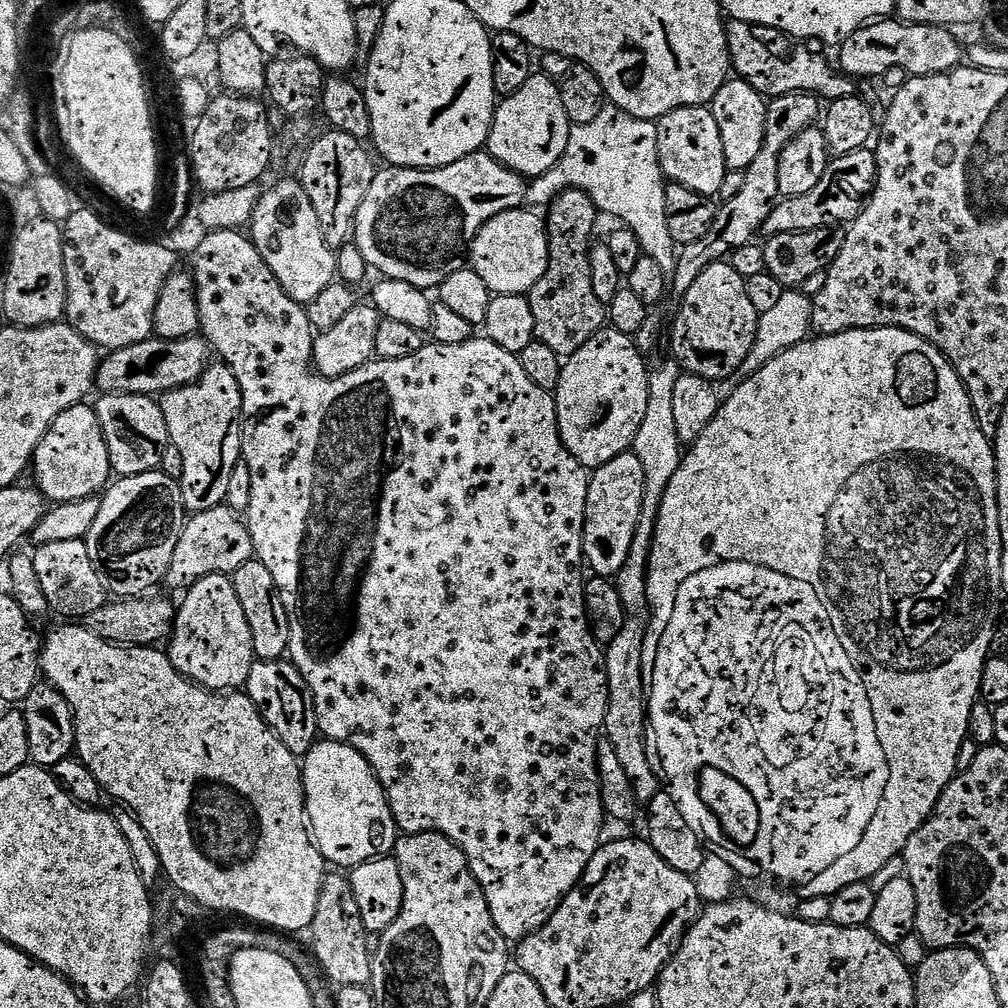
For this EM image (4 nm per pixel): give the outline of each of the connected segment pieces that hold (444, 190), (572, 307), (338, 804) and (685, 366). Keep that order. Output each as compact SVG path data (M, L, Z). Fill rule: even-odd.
M484 150L441 168L421 170L388 166L377 171L376 177L370 182L370 190L366 190L366 198L362 198L362 206L358 206L354 243L373 273L381 272L378 273L381 277L408 282L423 290L436 290L450 274L465 267L470 242L478 230L490 222L490 218L525 203L525 187L525 177L511 172L505 164L497 162Z
M565 188L551 202L547 212L548 269L532 287L528 301L534 314L536 340L550 346L556 356L567 358L606 324L606 306L594 295L588 257L588 249L594 240L592 231L596 228L598 209L582 189Z
M321 739L313 744L311 750L302 758L302 775L304 778L304 811L308 817L308 827L316 849L324 855L329 865L340 870L351 870L357 864L367 860L389 855L395 849L398 829L384 793L384 787L380 785L376 771L368 765L362 754L358 754L358 750L337 740Z
M717 262L706 266L702 274L695 279L690 290L686 290L679 301L676 321L672 324L672 352L685 373L701 376L703 380L725 382L742 366L755 344L761 312L754 310L750 303L750 294L746 294L747 279L730 262Z

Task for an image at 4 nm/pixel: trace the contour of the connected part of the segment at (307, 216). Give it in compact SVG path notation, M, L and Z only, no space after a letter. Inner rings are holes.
M299 179L280 180L273 188L265 187L261 191L251 218L250 239L266 266L270 266L274 278L278 278L282 290L294 302L308 306L311 300L319 301L322 290L337 279L337 253L322 238L318 214L314 214L314 206Z

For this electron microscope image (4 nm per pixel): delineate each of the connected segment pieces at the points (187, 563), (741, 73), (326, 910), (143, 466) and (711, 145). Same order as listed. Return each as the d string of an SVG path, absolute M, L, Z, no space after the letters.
M227 506L211 508L195 513L180 531L178 546L170 562L166 584L179 590L187 590L202 578L231 574L247 560L253 559L252 539L248 525L237 513Z
M729 19L726 27L728 30L728 49L732 59L732 72L739 79L745 80L761 96L773 98L795 92L813 94L825 92L828 98L853 95L853 81L843 74L837 74L834 68L834 73L832 73L832 68L828 65L826 57L819 56L816 52L800 52L797 56L792 56L787 60L784 56L775 56L764 45L764 40L760 37L763 35L744 20Z
M336 870L329 871L325 875L322 890L318 894L318 910L314 914L310 935L312 935L312 952L316 955L321 970L333 980L333 985L358 986L359 984L367 985L369 983L368 979L372 976L372 956L368 953L370 934L364 928L362 913L358 911L358 902L354 902L352 881L347 875Z
M109 392L99 397L101 400L94 404L96 410L96 417L98 422L102 426L102 434L106 438L106 446L108 447L108 453L110 454L110 466L112 467L113 473L117 477L122 476L137 476L138 474L146 474L147 472L155 472L160 468L162 462L162 454L170 447L170 441L168 438L168 431L166 430L166 418L162 414L159 403L153 397L143 396L142 394L114 394Z
M711 107L679 108L660 117L658 130L658 158L665 177L673 184L686 186L703 196L719 197L724 179L730 176L730 161L722 150L722 134L714 122Z

